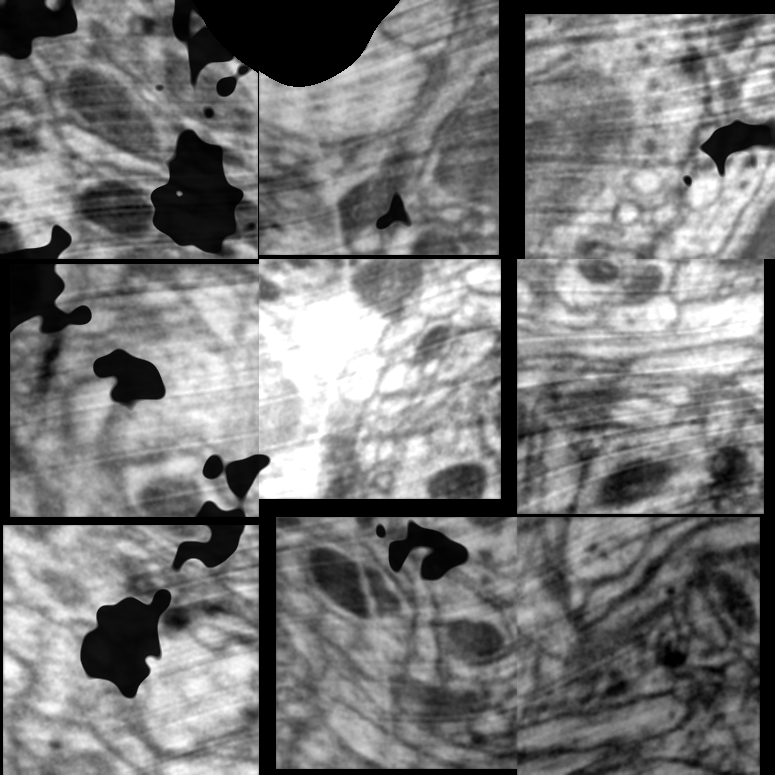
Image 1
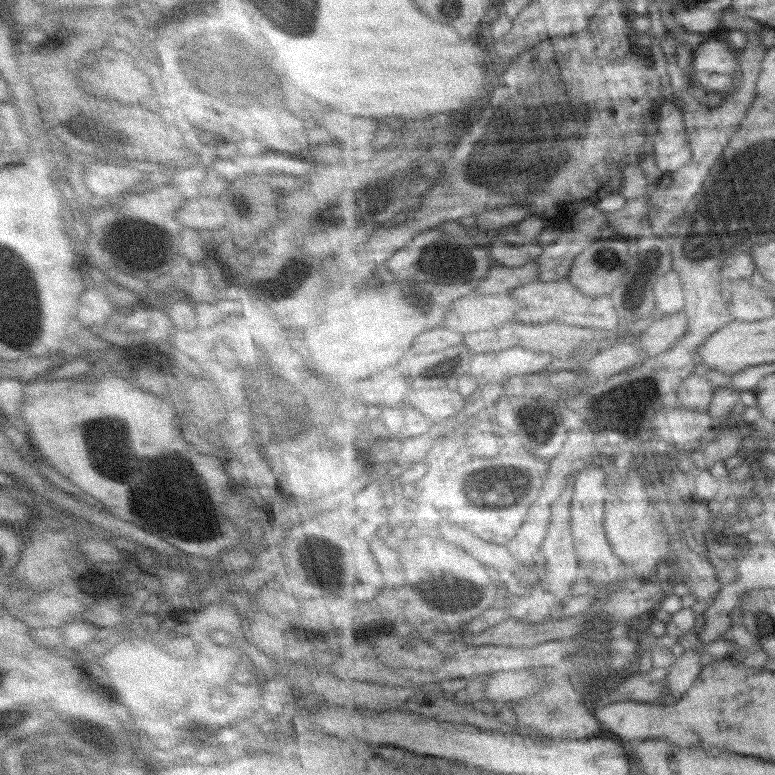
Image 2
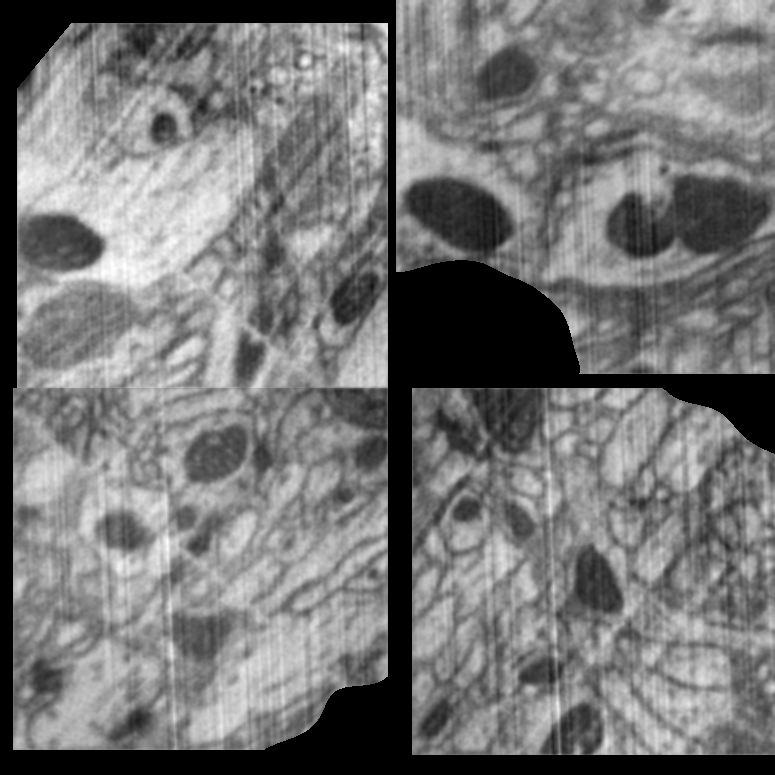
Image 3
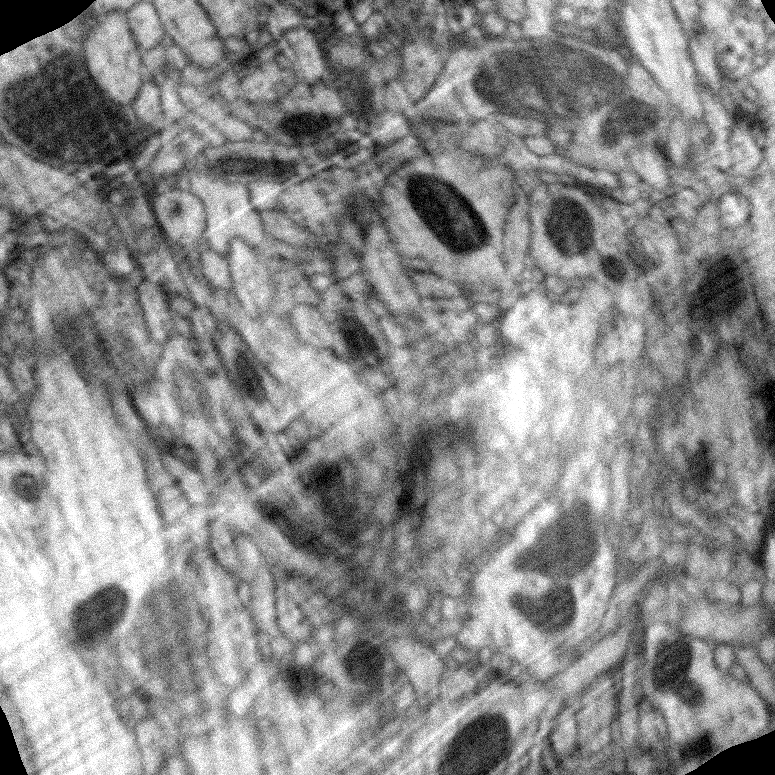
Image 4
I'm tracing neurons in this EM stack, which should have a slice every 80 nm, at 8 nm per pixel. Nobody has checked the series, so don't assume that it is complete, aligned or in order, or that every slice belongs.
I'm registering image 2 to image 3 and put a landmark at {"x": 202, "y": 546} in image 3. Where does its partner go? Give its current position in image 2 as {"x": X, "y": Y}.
{"x": 364, "y": 636}

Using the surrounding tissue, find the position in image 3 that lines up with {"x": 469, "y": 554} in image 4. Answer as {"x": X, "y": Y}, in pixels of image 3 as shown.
{"x": 667, "y": 124}

